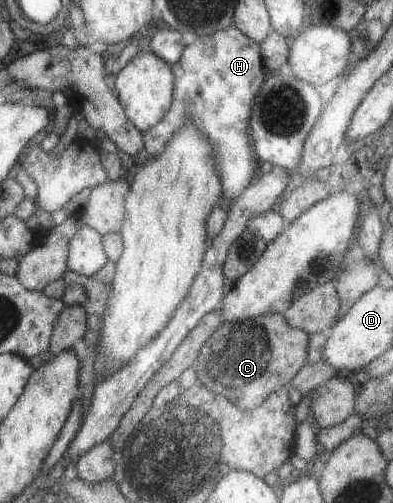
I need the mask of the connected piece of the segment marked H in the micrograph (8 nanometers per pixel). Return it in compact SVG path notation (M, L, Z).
M233 25L226 27L222 31L216 31L212 35L200 35L193 44L187 45L180 56L180 59L171 65L174 74L174 91L170 109L166 111L166 115L162 121L148 129L143 133L144 154L147 156L156 155L164 149L164 145L168 143L168 139L174 135L174 131L178 127L184 125L184 121L192 121L194 127L208 139L214 143L214 159L218 159L218 171L222 173L220 177L224 177L222 184L222 201L226 204L232 201L233 194L243 187L244 181L254 175L256 164L260 164L256 160L252 142L248 135L248 121L252 115L252 106L254 98L259 94L262 83L268 76L258 43L248 39L246 35L240 33Z

